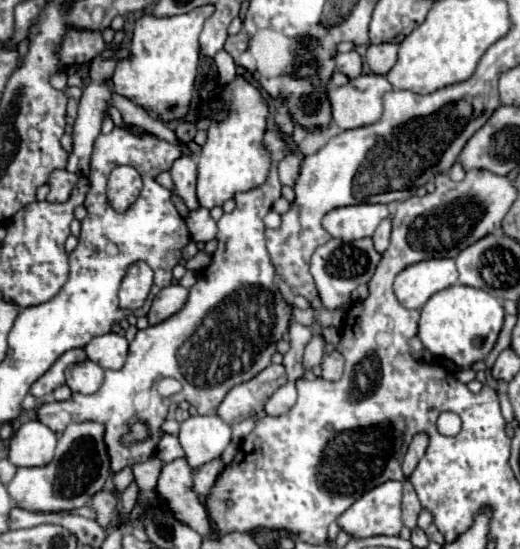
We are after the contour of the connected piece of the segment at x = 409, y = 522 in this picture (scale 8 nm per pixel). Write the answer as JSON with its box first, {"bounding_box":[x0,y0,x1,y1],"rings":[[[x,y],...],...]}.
{"bounding_box":[402,479,422,529],"rings":[[[407,479],[404,481],[404,497],[402,497],[402,523],[408,529],[416,527],[416,519],[418,519],[420,509],[422,509],[422,505],[416,497],[416,491],[412,489],[412,483]]]}

